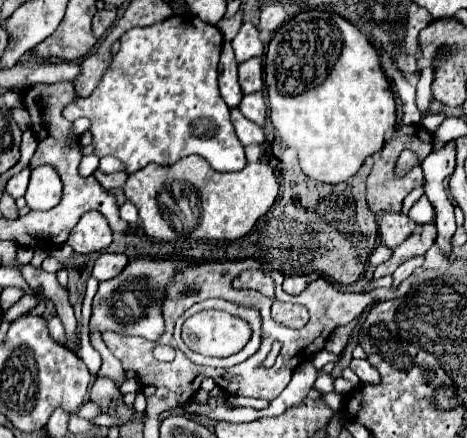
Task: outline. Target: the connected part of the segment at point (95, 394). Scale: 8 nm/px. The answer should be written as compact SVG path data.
M98 376L90 388L90 400L100 404L102 410L106 412L108 410L108 404L110 400L118 400L122 402L122 394L118 390L110 390L110 378L104 378L104 376Z

